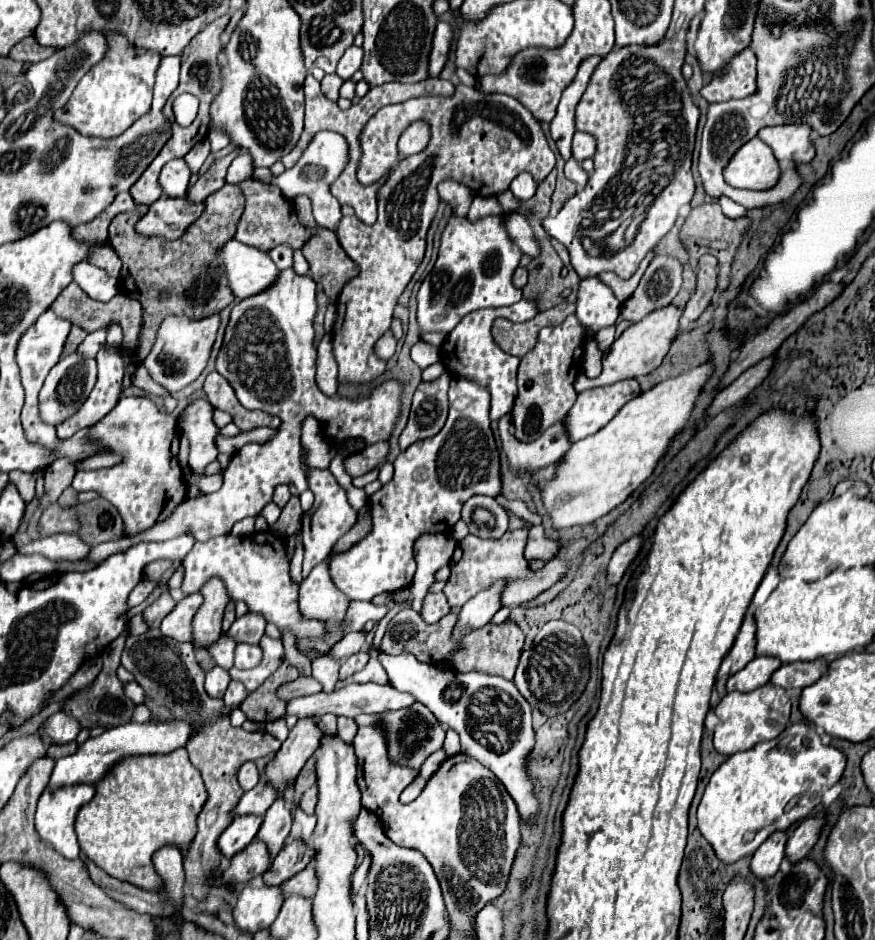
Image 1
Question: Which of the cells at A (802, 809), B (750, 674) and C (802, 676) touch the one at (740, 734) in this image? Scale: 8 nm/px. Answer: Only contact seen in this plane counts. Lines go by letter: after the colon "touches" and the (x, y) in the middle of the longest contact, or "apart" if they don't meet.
A: touches (760, 742)
B: touches (749, 690)
C: touches (777, 686)

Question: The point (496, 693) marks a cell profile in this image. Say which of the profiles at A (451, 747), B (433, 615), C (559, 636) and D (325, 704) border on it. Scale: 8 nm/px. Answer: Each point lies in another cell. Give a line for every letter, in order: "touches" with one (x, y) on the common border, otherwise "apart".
A: touches (458, 736)
B: apart
C: touches (522, 694)
D: touches (403, 691)

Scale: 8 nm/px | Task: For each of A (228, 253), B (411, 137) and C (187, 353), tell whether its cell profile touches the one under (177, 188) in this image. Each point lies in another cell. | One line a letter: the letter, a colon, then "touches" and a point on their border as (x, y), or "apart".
A: apart
B: apart
C: apart

